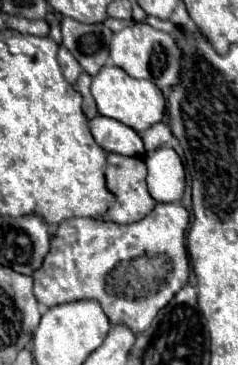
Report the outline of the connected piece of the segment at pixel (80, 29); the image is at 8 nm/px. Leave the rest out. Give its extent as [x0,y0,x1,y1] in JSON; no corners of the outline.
[59,17,113,77]

